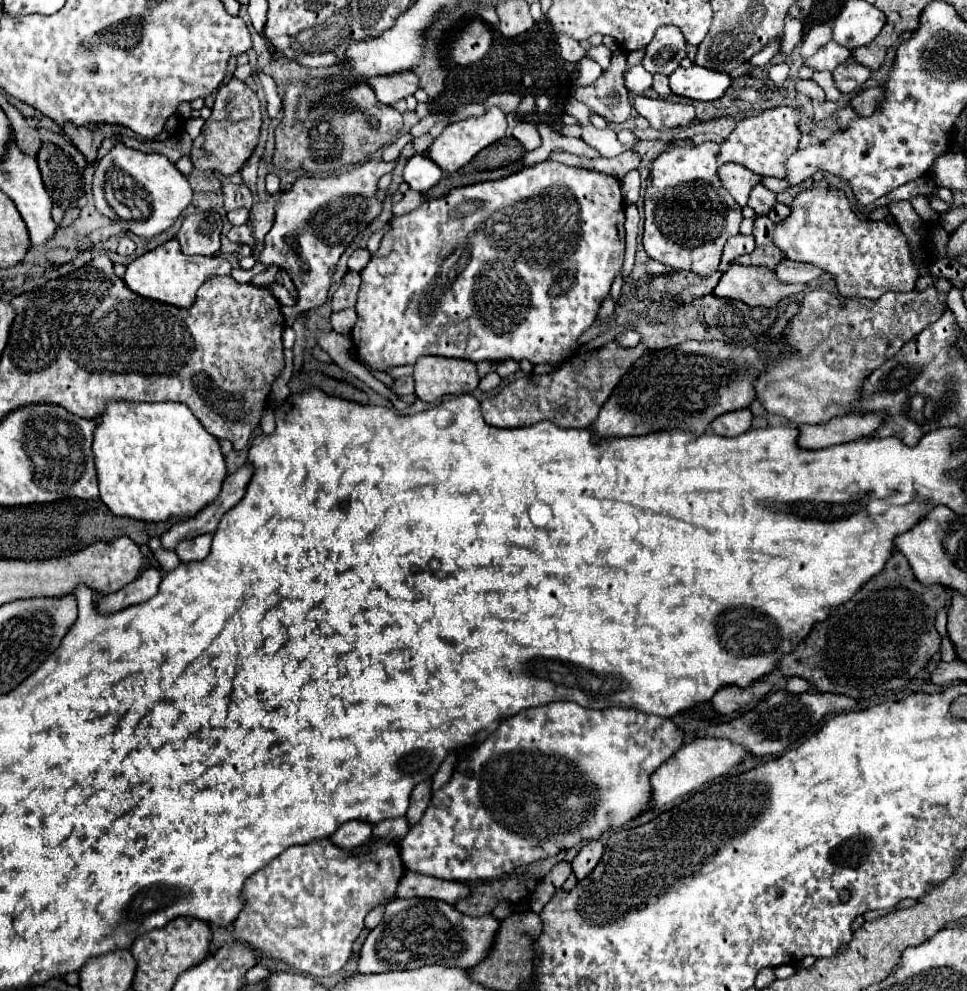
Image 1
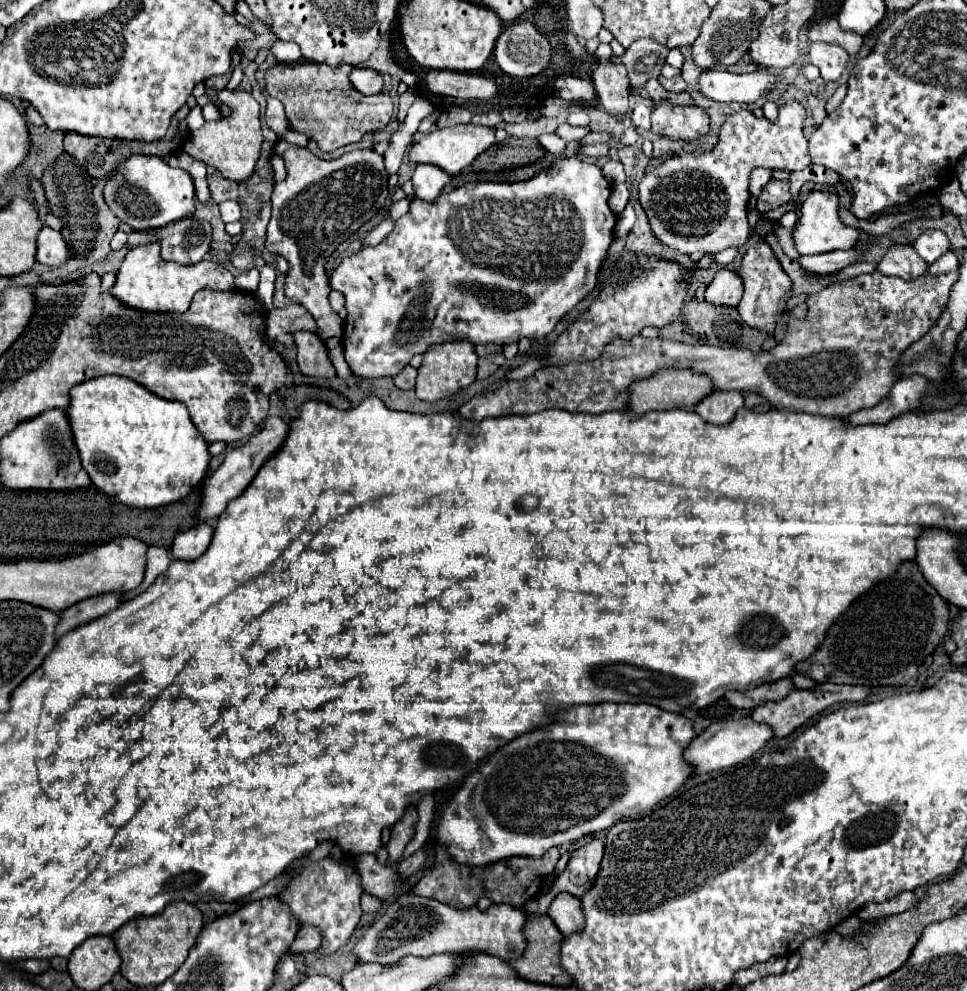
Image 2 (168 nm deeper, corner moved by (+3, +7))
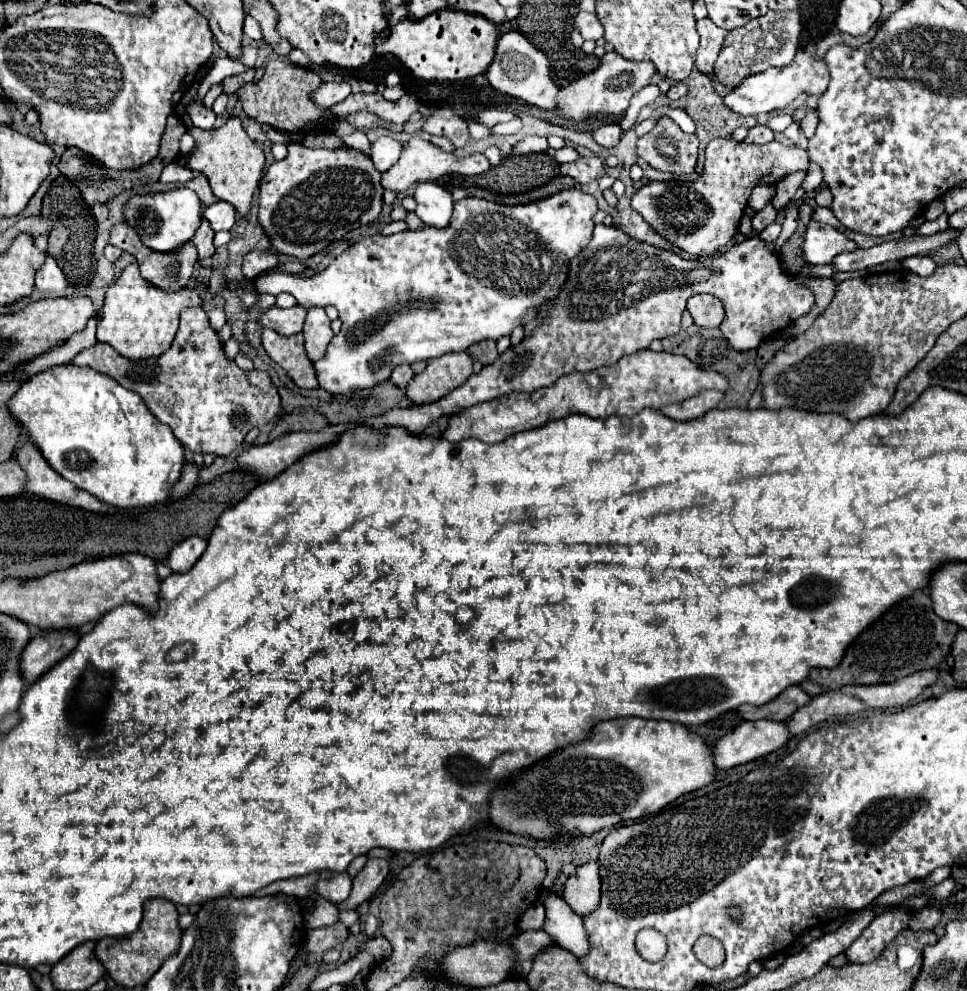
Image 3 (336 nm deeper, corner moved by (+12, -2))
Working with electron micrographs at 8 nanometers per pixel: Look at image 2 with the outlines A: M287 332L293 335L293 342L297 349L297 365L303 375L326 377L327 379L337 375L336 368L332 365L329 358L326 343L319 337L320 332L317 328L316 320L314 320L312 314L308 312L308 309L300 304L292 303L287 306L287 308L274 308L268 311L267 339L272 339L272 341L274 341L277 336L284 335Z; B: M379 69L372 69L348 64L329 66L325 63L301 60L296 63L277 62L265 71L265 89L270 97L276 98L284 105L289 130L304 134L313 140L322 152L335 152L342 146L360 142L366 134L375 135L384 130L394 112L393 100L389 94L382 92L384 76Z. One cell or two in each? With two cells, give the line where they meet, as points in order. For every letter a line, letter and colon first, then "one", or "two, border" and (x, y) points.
A: two, border (292, 334), (298, 330), (305, 330), (318, 335)
B: two, border (353, 67), (349, 72), (348, 78), (359, 92), (365, 95), (382, 93)

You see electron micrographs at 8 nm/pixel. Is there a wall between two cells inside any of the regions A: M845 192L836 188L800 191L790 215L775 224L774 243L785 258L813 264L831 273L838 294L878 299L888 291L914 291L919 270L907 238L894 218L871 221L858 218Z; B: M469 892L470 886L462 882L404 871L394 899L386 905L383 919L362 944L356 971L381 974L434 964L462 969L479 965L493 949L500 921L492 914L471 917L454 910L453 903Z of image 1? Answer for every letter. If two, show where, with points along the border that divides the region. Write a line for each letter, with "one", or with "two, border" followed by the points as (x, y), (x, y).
A: one
B: two, border (394, 899), (424, 897), (444, 900), (452, 904)

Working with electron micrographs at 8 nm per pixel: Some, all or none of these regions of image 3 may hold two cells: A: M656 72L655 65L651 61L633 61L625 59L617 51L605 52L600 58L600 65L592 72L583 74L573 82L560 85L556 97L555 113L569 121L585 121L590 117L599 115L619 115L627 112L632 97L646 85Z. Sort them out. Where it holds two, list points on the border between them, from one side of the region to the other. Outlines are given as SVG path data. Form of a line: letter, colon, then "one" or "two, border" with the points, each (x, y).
A: one

